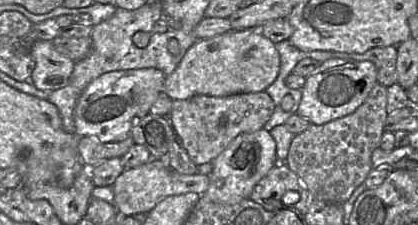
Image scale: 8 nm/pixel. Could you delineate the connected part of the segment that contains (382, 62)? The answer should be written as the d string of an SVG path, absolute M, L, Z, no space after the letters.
M395 46L376 47L367 50L364 53L345 53L334 52L334 59L370 61L377 71L377 81L382 85L389 87L396 83L396 58L397 51Z

